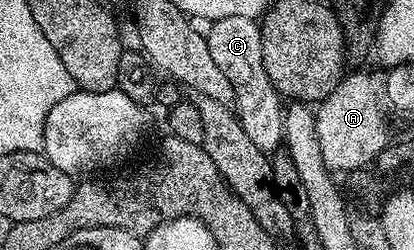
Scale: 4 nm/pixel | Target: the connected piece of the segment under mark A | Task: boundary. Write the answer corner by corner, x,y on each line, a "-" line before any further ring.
365,70
344,75
339,85
314,109
317,142
321,142
321,158
333,174
350,174
358,168
374,165
379,155
392,143
387,112
379,108
379,80

